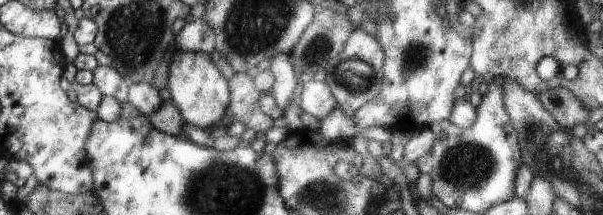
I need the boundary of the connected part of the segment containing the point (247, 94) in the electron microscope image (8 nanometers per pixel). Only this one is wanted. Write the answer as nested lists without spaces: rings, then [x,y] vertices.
[[[234,72],[228,83],[230,88],[229,106],[215,126],[203,130],[210,135],[218,127],[227,127],[236,121],[243,123],[246,128],[254,129],[256,133],[265,133],[272,128],[273,119],[268,117],[260,107],[260,98],[264,93],[255,86],[253,78],[246,72]]]

